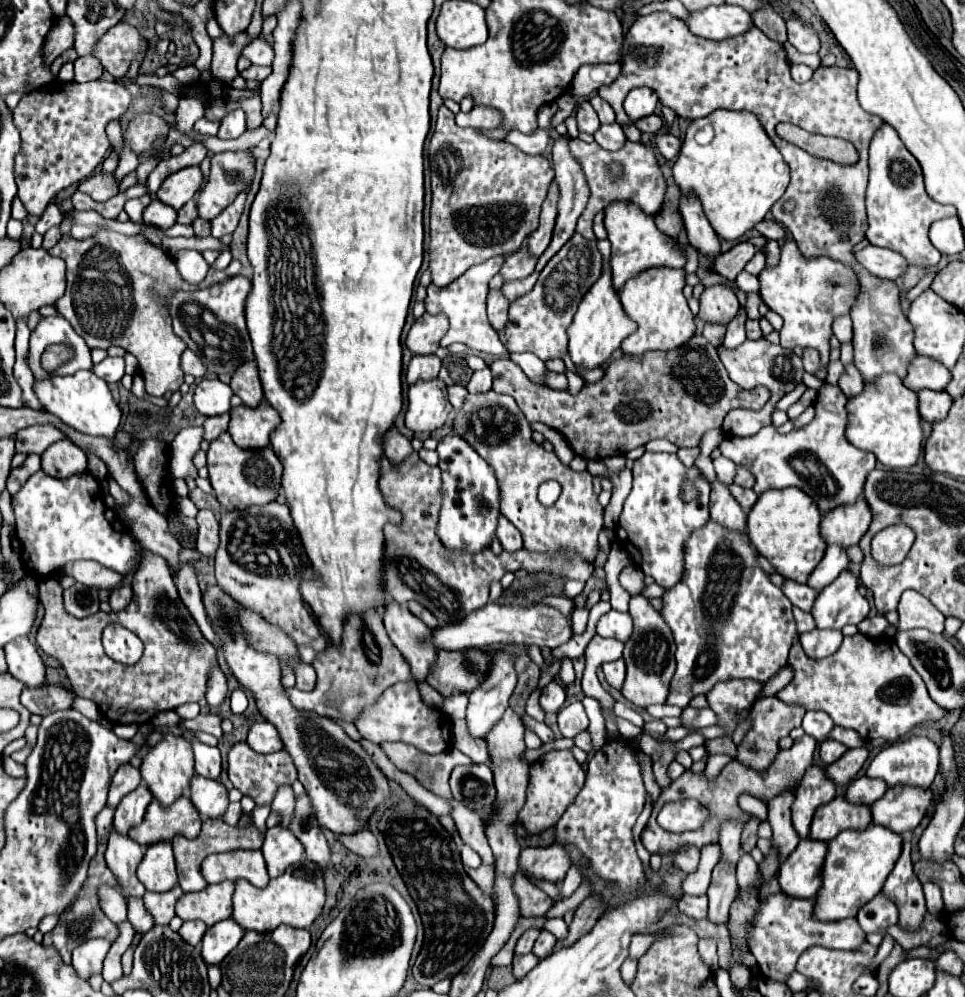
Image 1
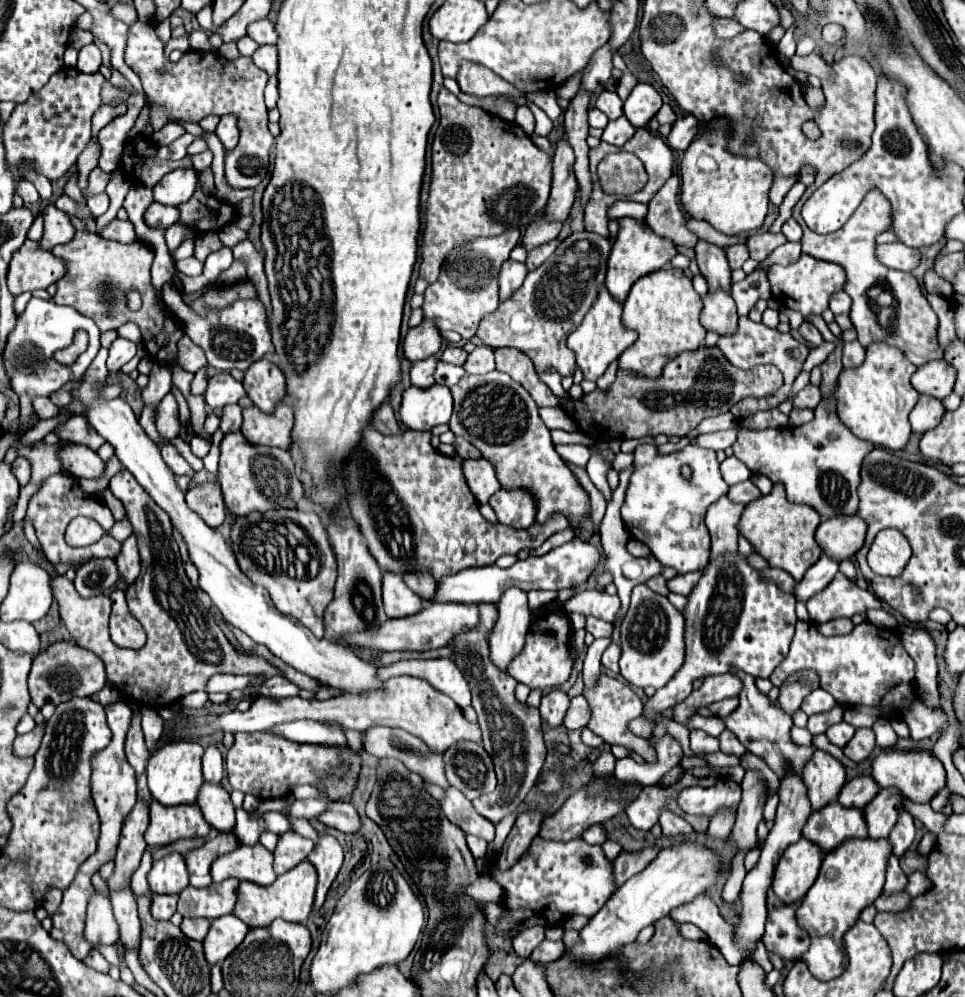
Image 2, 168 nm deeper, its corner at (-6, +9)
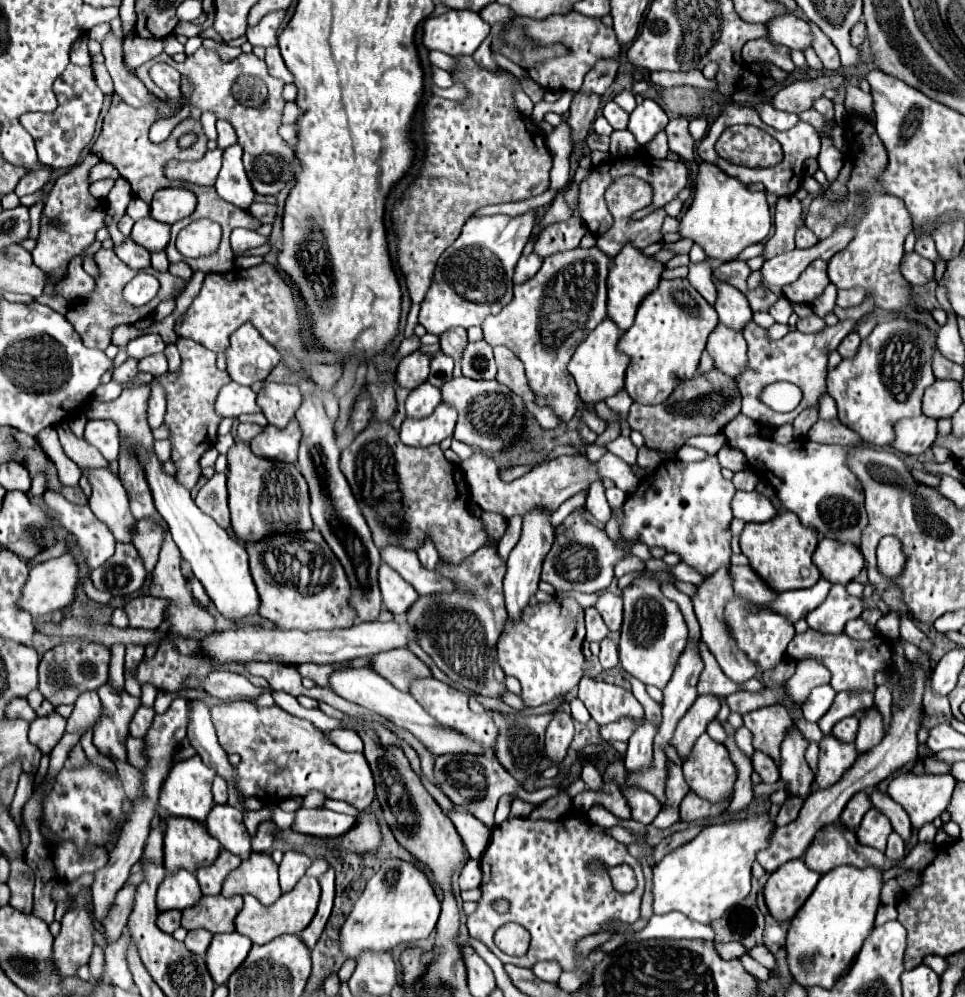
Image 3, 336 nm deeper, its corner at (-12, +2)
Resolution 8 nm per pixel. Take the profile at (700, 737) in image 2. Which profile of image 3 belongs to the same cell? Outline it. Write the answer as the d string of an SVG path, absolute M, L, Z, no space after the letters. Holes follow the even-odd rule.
M702 735L696 741L682 769L690 789L704 801L722 803L734 795L736 765L732 763L728 749L708 735Z

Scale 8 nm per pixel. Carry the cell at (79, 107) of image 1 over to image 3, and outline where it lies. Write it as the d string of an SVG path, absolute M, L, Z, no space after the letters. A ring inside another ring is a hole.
M68 65L64 73L54 83L54 93L58 93L58 107L52 113L24 113L20 117L22 127L32 135L38 151L38 159L48 163L52 169L70 169L78 163L84 147L92 141L96 121L102 109L102 91L96 87L94 71L90 65L76 67Z

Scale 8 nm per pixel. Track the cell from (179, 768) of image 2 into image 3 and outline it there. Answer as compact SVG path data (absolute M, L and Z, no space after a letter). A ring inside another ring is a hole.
M194 755L190 759L178 761L172 765L168 777L164 779L162 787L160 787L160 799L158 805L168 813L168 815L176 815L176 817L192 817L198 821L206 821L208 811L214 807L212 805L212 779L214 779L216 771L208 765L204 765L204 761Z

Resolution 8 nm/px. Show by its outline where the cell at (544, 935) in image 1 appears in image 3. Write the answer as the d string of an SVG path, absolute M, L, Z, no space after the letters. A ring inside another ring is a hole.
M540 961L540 963L536 963L534 967L532 967L532 971L534 971L534 975L538 977L538 979L544 979L544 981L558 981L558 977L560 977L560 973L562 973L562 967L560 967L560 963L558 961Z

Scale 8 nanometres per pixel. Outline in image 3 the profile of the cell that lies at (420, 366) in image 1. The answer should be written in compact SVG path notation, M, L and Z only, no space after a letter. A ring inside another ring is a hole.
M428 381L410 391L406 399L406 415L408 417L426 417L430 415L442 401L440 389L430 385Z

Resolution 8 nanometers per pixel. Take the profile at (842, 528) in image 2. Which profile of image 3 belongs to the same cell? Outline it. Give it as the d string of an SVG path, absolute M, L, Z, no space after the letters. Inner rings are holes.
M820 539L812 559L818 565L822 577L842 585L852 581L864 567L864 555L860 547L840 539Z

